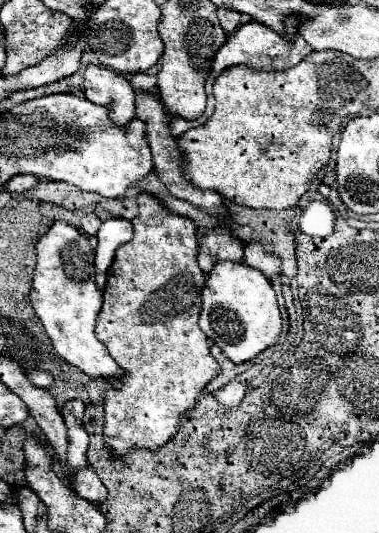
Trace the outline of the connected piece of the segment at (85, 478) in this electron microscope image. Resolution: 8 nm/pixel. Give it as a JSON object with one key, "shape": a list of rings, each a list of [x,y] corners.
{"shape":[[[87,466],[85,470],[79,470],[75,474],[75,492],[95,504],[107,502],[107,488],[103,486],[103,482],[99,480],[99,476],[95,474],[95,470],[91,466]]]}

